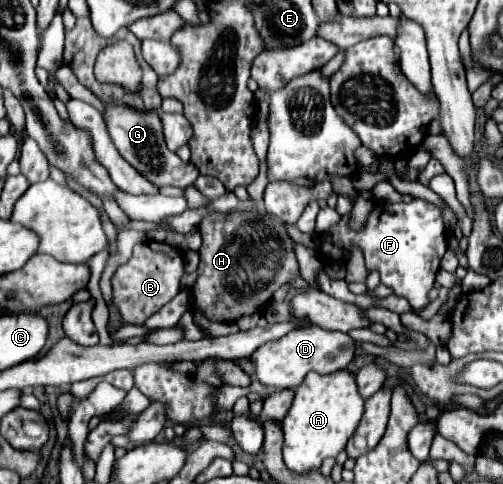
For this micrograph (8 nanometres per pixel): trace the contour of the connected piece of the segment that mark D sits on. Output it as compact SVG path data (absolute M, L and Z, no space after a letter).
M316 325L306 329L294 329L276 341L264 343L260 349L256 349L256 353L252 353L250 357L250 361L254 363L252 379L260 381L266 387L296 389L304 381L306 373L310 371L328 375L344 369L352 361L354 351L356 351L356 343L346 333L326 331Z

